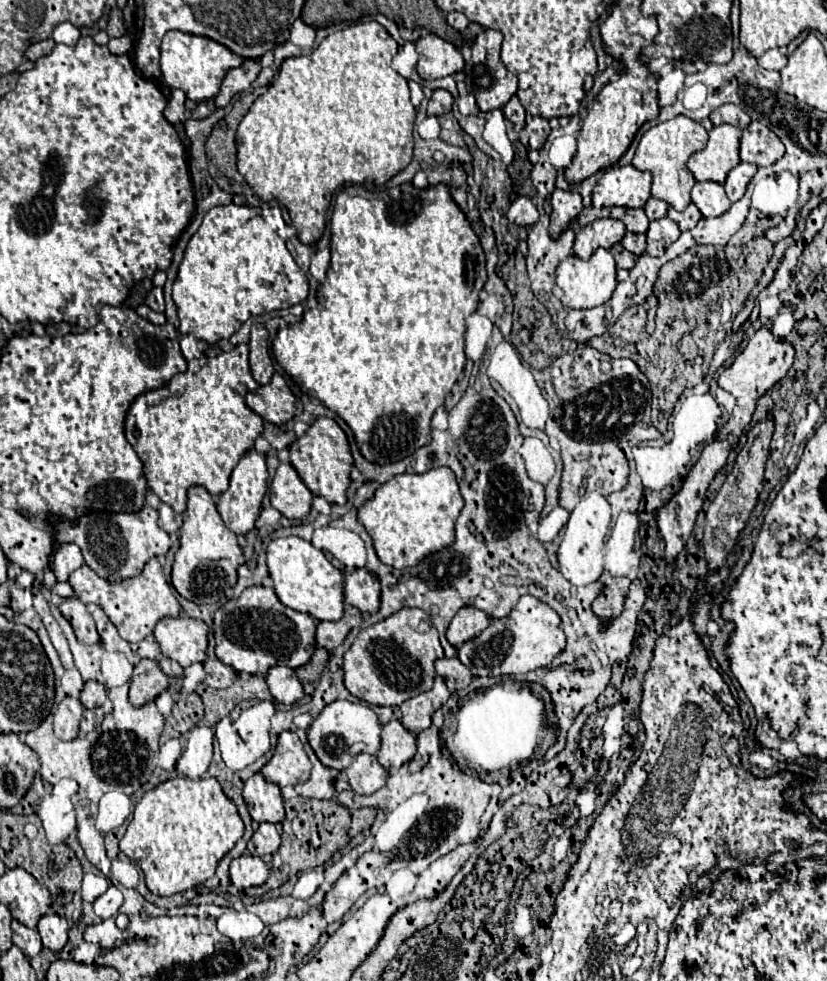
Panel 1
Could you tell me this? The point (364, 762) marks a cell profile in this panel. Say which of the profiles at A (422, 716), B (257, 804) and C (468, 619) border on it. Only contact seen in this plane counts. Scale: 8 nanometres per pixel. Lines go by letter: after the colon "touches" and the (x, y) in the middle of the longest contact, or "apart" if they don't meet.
A: apart
B: apart
C: apart

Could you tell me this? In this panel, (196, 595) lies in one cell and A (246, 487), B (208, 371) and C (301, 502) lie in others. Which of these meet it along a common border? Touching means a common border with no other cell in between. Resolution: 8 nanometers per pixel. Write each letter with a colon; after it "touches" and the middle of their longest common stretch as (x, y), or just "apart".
A: touches (222, 519)
B: touches (196, 485)
C: apart

